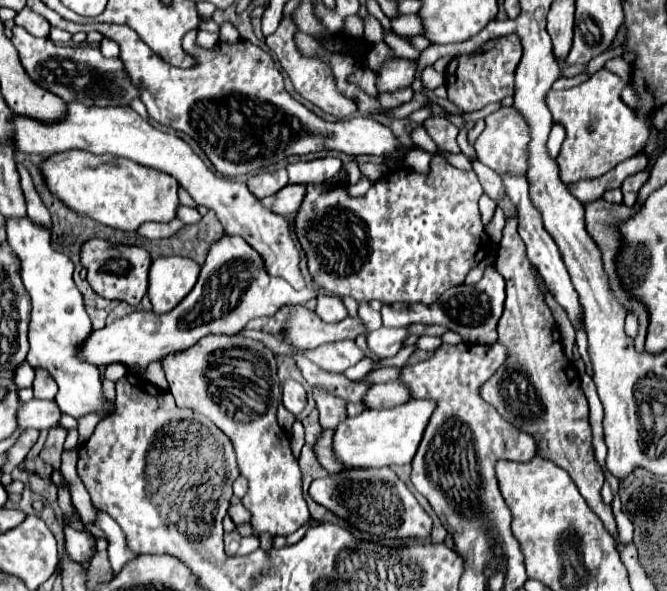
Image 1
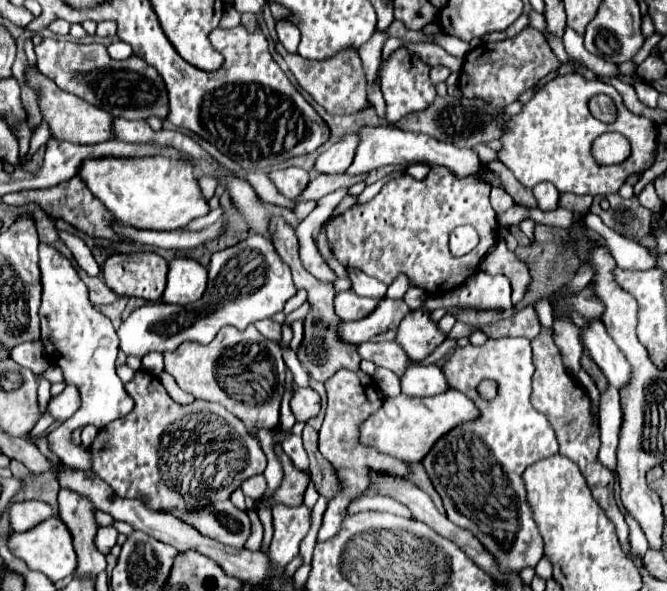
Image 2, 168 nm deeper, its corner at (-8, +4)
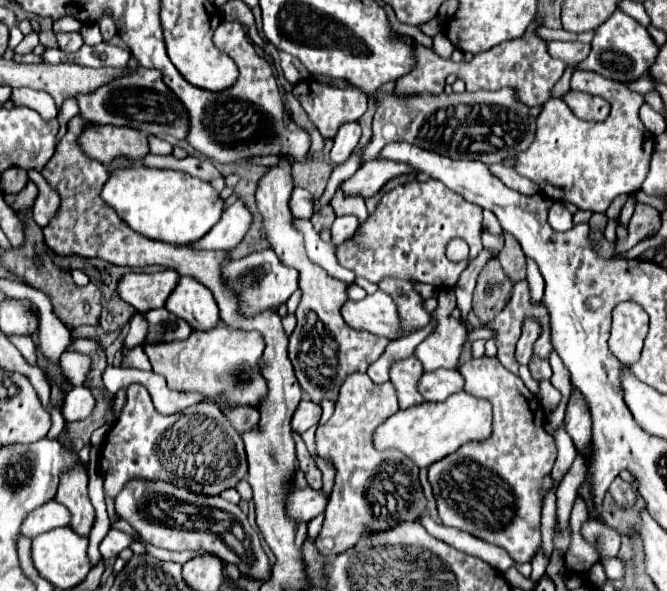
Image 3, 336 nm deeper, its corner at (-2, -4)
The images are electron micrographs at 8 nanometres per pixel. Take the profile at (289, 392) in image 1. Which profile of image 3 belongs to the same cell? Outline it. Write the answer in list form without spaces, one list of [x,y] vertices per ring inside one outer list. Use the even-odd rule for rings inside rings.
[[[303,397],[297,411],[295,411],[295,415],[293,415],[291,427],[297,433],[305,433],[309,427],[317,425],[319,419],[321,419],[321,407],[315,405],[309,397]]]

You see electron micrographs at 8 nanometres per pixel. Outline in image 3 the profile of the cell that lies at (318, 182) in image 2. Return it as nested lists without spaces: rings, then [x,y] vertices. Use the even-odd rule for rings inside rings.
[[[377,159],[373,163],[365,163],[351,179],[343,181],[343,191],[347,195],[359,195],[367,199],[373,197],[387,181],[399,175],[415,175],[415,171],[407,163]]]

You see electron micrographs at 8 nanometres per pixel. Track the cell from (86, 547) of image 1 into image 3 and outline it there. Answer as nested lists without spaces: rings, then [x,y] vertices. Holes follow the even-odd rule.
[[[111,529],[107,533],[107,537],[101,541],[99,545],[99,551],[101,551],[101,557],[103,559],[111,559],[111,557],[117,557],[123,549],[127,549],[131,543],[135,541],[141,541],[139,537],[135,535],[129,535],[129,533],[123,533],[119,529]]]

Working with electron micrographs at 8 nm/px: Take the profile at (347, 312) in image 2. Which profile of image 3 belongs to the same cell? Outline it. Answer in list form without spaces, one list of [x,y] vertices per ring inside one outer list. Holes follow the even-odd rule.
[[[383,291],[367,295],[363,301],[347,301],[341,309],[341,315],[353,329],[365,329],[387,339],[401,337],[397,305],[393,303],[391,295]]]

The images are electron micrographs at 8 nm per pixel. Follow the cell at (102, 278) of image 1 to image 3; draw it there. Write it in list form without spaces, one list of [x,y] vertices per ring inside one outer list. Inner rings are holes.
[[[157,271],[157,273],[127,273],[119,283],[121,299],[127,299],[137,311],[147,313],[155,307],[163,307],[171,291],[179,283],[177,271]]]

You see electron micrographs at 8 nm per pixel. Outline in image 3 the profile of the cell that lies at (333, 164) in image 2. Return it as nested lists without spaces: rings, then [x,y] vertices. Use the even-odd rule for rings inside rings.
[[[351,121],[351,123],[343,123],[335,135],[335,145],[331,149],[331,159],[333,163],[345,163],[347,157],[351,155],[351,151],[357,147],[359,143],[359,137],[361,137],[361,127],[357,121]]]

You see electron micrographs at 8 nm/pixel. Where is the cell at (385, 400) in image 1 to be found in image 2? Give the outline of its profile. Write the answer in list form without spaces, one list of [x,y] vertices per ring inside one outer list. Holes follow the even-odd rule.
[[[413,365],[401,375],[399,381],[401,393],[409,397],[427,397],[449,389],[437,365]]]

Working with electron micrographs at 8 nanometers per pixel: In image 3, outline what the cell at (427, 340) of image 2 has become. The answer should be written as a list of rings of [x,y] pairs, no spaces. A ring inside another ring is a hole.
[[[453,289],[439,291],[439,307],[433,311],[433,319],[439,321],[439,327],[415,349],[415,357],[423,363],[425,371],[435,369],[457,369],[463,345],[469,335],[467,323],[459,317],[451,317],[457,307],[457,299]]]

